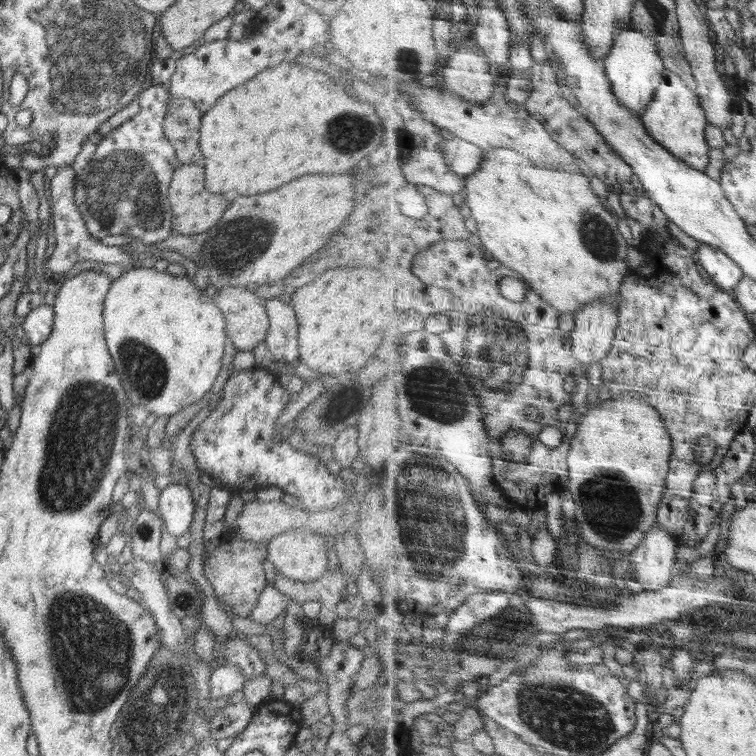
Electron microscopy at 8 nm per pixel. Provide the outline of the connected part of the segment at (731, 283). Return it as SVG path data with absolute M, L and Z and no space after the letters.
M702 242L698 253L702 267L713 277L720 289L735 289L745 277L740 264L721 248Z

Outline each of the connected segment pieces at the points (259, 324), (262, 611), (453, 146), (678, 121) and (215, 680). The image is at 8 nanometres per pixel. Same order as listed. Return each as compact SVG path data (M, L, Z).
M227 286L218 290L211 290L212 300L222 311L226 323L226 334L232 344L242 351L252 351L257 345L265 342L269 329L269 318L263 305L263 300L246 286Z
M266 561L264 563L264 573L266 577L266 586L264 590L260 593L260 598L258 598L258 604L252 613L248 617L254 622L260 622L260 624L268 624L273 622L274 619L284 611L286 611L286 605L291 599L281 592L278 592L273 587L274 576L277 573L274 564L272 562Z
M448 135L441 148L446 155L449 167L462 176L470 176L483 165L486 150L462 137Z
M670 70L666 72L666 77L660 85L655 99L644 113L643 122L650 135L660 144L669 148L689 165L706 172L706 168L710 164L710 150L714 148L707 139L707 129L710 124L707 110L703 107L702 97L690 88L683 76Z
M218 663L209 678L210 704L241 690L245 680L247 678L244 678L242 671L237 666Z

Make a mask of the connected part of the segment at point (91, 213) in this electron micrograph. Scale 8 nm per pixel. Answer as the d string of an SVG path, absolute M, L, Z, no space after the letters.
M148 83L136 99L140 112L100 140L92 158L75 178L73 195L82 220L95 239L103 241L106 236L132 236L147 245L166 240L174 233L168 191L174 171L182 164L177 159L175 148L163 134L164 114L172 99L168 87Z

